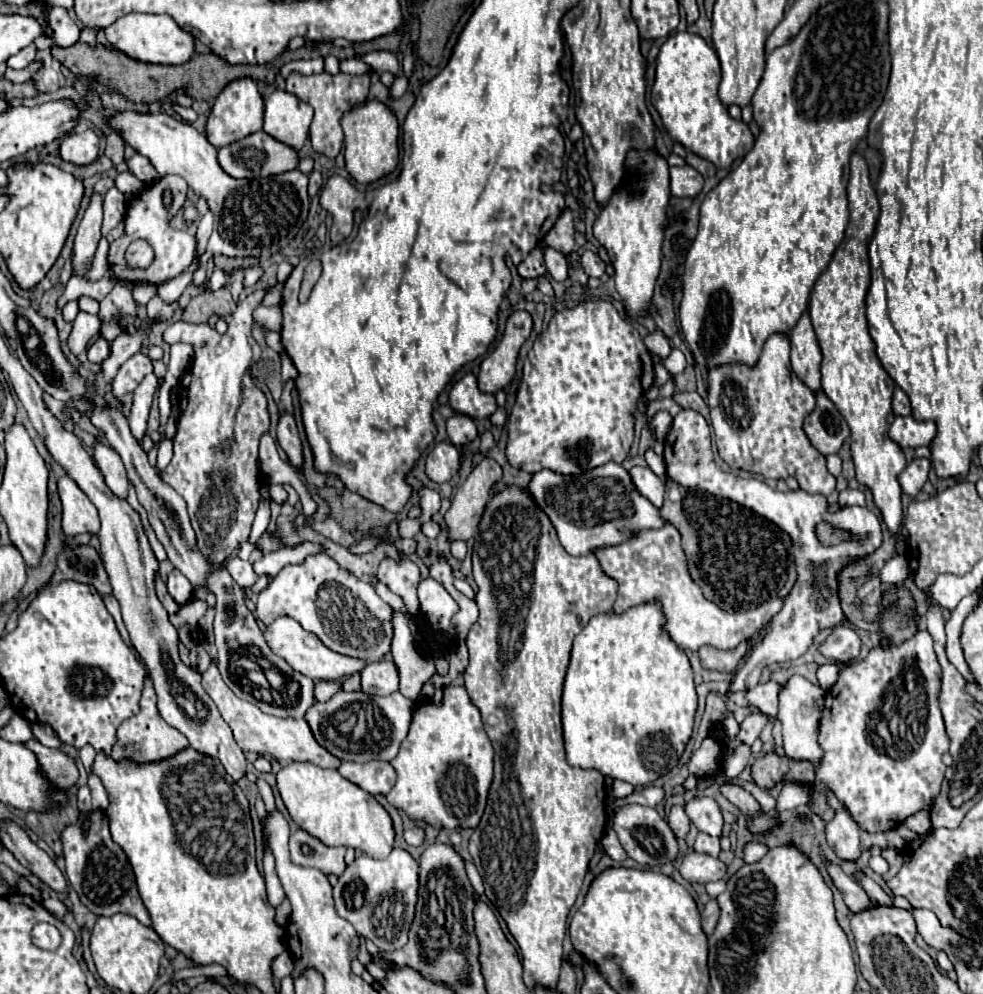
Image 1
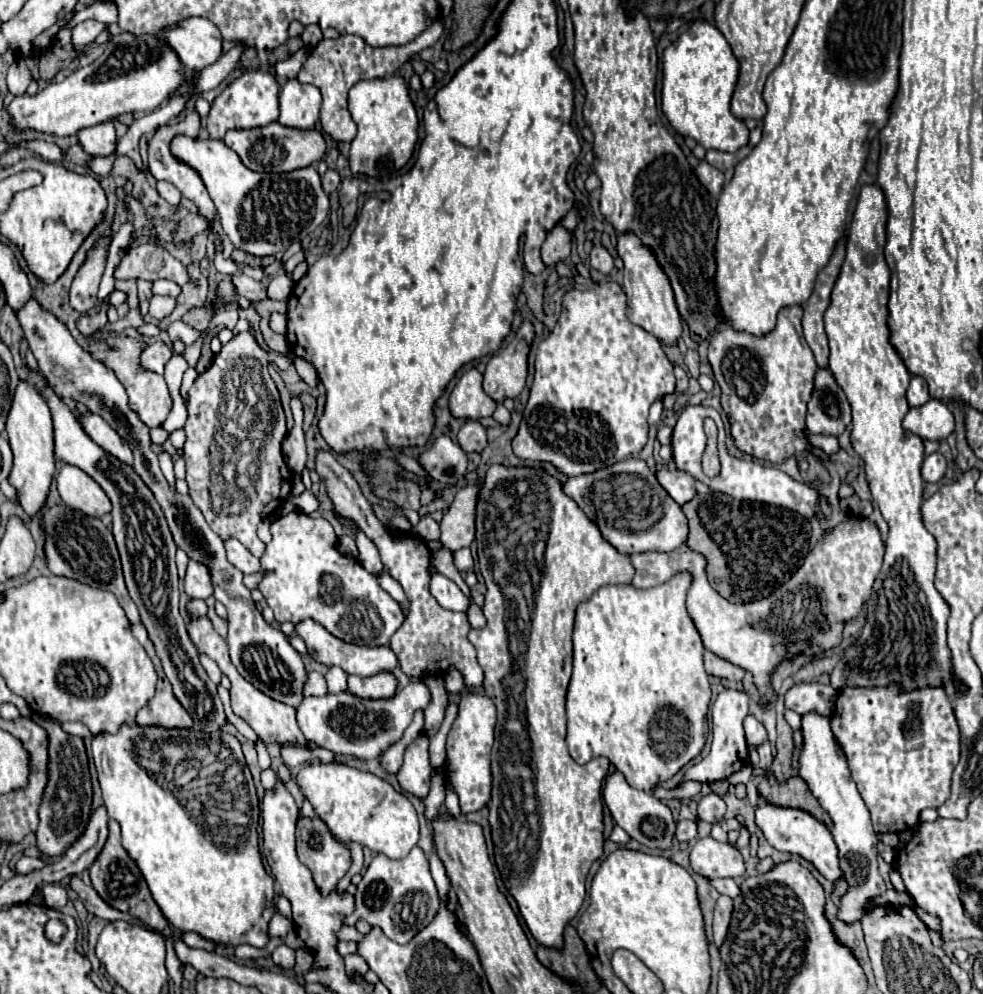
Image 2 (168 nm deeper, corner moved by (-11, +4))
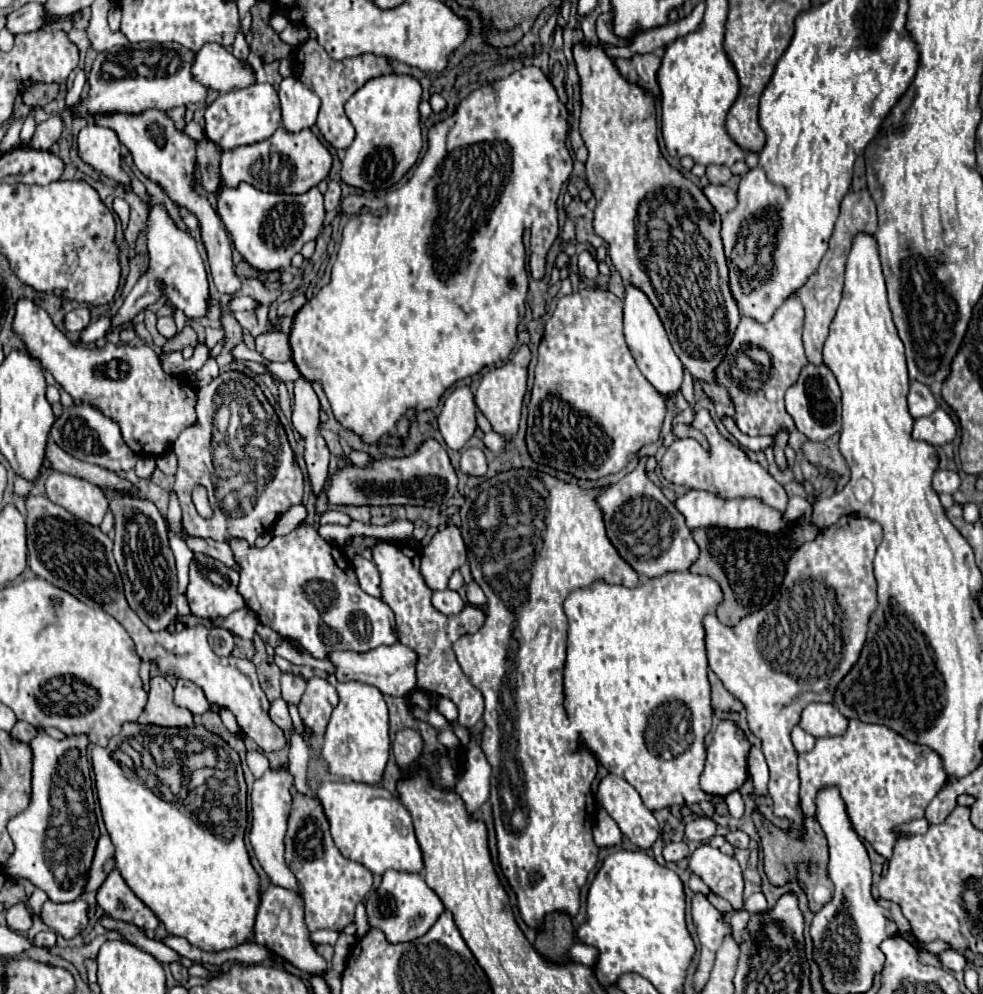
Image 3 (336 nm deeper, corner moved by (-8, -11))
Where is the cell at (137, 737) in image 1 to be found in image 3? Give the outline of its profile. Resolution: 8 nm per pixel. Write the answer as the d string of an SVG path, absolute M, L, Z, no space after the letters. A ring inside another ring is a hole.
M163 675L151 679L149 701L137 721L161 727L193 727L191 711L173 703L173 687Z

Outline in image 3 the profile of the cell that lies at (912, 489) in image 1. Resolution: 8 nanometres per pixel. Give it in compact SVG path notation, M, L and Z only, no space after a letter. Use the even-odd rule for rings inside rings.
M939 469L935 475L933 475L933 489L941 495L941 493L949 493L953 495L957 489L959 489L959 475L957 471L951 471L951 469Z

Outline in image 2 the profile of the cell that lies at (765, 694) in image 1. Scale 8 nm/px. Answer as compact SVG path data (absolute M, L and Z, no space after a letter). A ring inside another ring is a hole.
M796 684L784 694L784 704L786 708L804 714L810 710L816 710L820 714L832 714L832 704L836 702L838 692L832 686L824 684Z

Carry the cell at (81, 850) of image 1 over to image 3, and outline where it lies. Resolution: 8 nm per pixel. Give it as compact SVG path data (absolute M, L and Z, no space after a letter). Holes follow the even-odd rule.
M117 869L111 871L101 885L101 891L97 893L97 903L111 919L133 923L139 929L155 931L159 925L157 915L143 901L139 901L139 897L127 887Z

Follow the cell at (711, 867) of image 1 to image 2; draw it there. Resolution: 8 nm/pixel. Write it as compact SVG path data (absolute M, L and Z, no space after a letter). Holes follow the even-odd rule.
M702 838L694 844L690 852L690 866L696 874L706 878L738 878L744 874L742 854L714 838Z

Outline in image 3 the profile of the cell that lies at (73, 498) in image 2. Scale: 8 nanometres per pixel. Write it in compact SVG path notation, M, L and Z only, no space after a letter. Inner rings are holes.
M53 471L45 481L47 497L87 523L101 525L107 511L107 497L101 487L67 473Z

